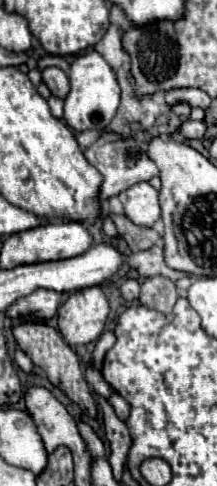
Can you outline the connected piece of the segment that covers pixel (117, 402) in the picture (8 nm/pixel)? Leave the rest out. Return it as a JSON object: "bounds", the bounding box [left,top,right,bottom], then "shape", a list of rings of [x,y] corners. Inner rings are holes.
{"bounds":[108,394,130,420],"shape":[[[112,394],[110,398],[108,398],[108,402],[112,404],[112,408],[114,408],[114,412],[116,412],[116,416],[120,418],[120,420],[126,420],[128,418],[128,412],[130,412],[130,406],[128,406],[128,402],[120,396],[120,394]]]}

